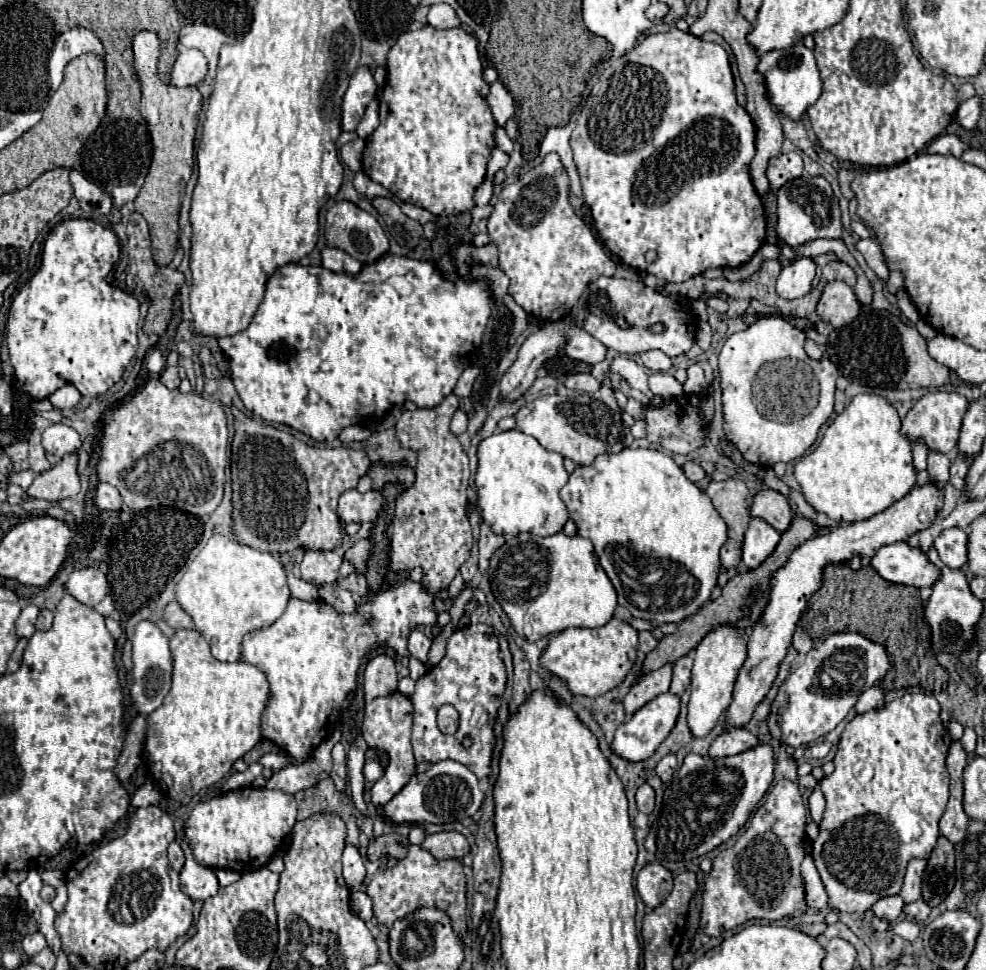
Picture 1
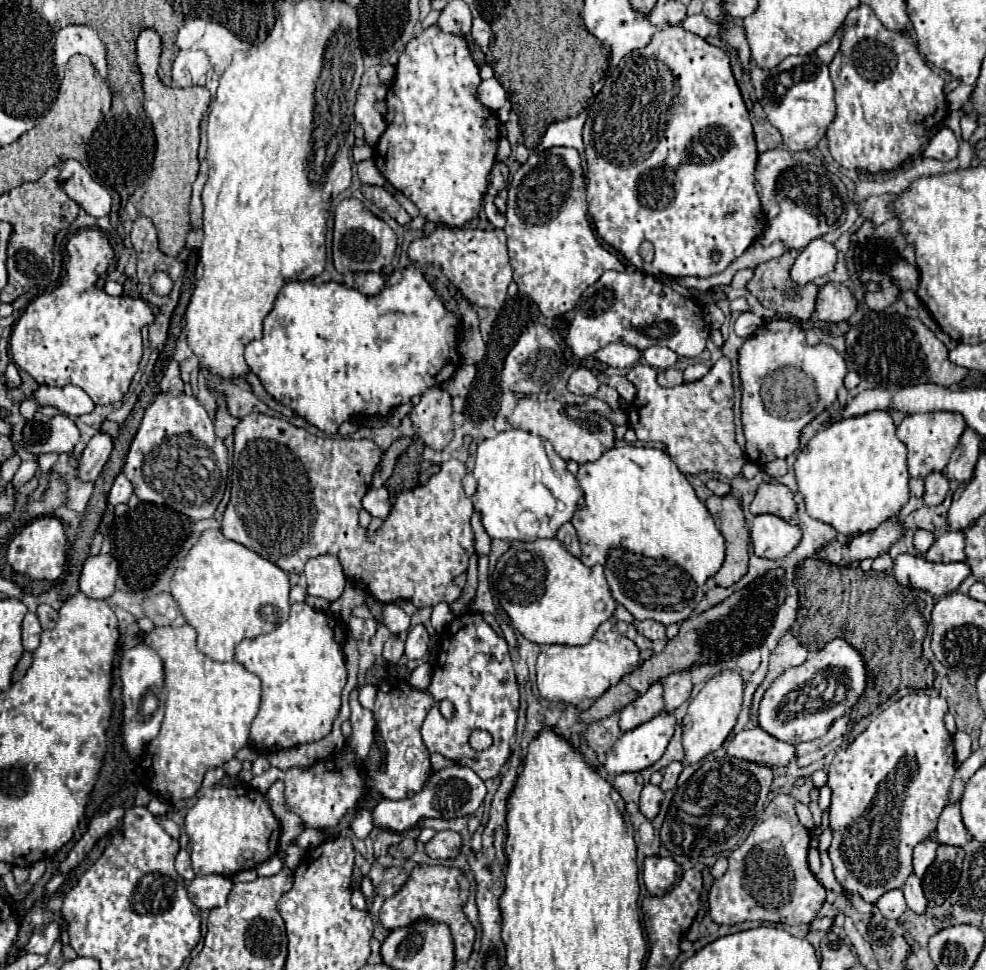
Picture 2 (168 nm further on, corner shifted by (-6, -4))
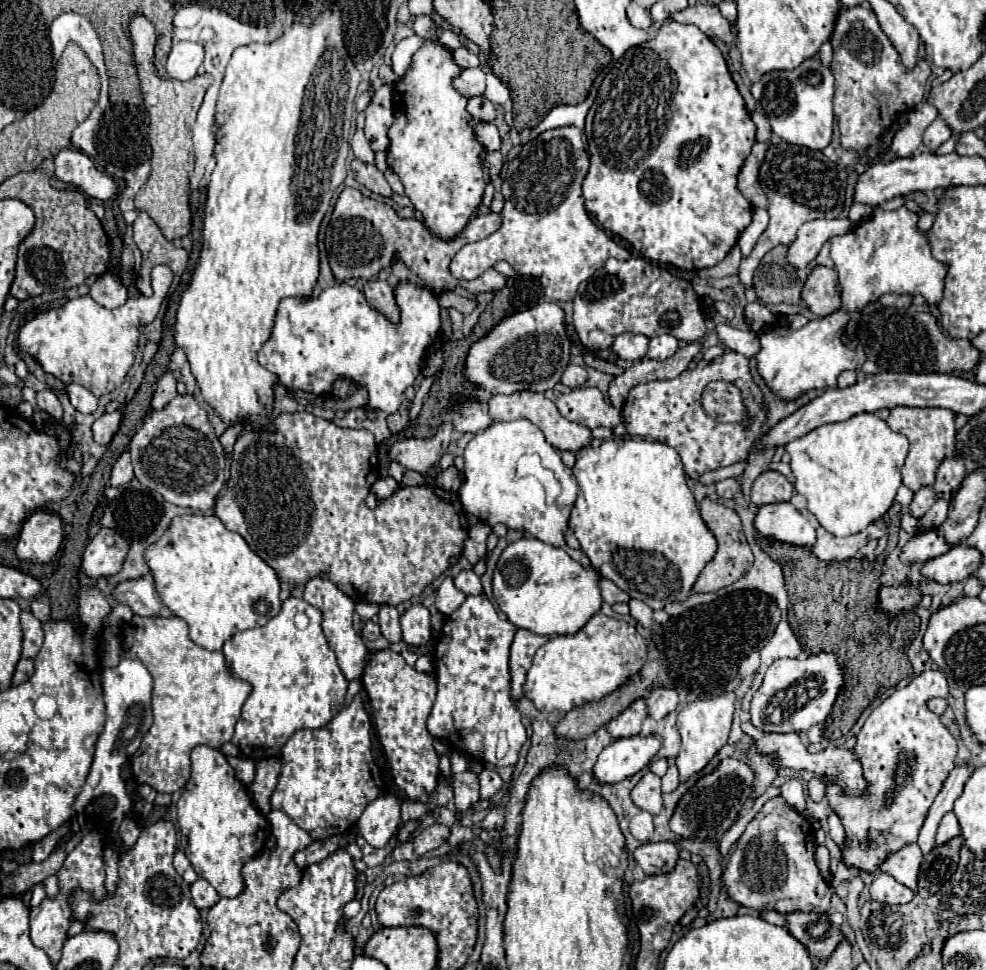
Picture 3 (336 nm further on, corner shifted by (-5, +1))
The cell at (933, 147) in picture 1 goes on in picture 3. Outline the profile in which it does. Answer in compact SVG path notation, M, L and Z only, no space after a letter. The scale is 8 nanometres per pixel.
M936 119L924 133L924 145L930 149L930 151L936 151L944 141L948 141L952 135L952 129L946 125L944 119Z

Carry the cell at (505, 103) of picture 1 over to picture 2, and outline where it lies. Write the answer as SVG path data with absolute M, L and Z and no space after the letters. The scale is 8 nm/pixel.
M491 78L491 80L483 80L479 84L479 90L475 90L475 98L479 98L479 102L483 102L489 110L497 112L503 106L503 102L507 100L507 94L505 94L503 86L495 78Z

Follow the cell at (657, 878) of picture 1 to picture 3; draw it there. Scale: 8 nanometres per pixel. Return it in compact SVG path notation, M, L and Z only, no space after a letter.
M672 841L644 843L634 851L634 859L646 875L664 875L674 869L678 861L678 847Z

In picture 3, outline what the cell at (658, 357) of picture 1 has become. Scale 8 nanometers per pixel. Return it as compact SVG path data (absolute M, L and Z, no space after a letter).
M662 335L662 337L654 337L650 339L650 347L648 347L648 357L656 359L656 361L664 361L668 357L672 357L678 349L678 341L670 335Z

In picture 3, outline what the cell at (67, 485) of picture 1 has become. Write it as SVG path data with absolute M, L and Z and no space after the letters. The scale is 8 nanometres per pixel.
M114 411L114 413L104 413L100 419L94 421L92 433L94 433L94 441L98 445L108 445L112 441L114 433L120 427L120 417L122 417L122 413Z

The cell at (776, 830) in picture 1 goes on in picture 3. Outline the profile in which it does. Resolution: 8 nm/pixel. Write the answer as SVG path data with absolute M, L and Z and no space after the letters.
M778 795L766 801L758 815L748 823L746 831L736 841L736 849L722 871L720 881L734 903L750 907L756 913L826 913L830 909L832 893L816 867L814 849L816 841L812 823Z

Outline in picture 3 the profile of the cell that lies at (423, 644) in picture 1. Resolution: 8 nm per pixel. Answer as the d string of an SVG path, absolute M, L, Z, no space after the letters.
M412 605L402 617L402 639L408 645L420 647L430 639L430 613L424 605Z

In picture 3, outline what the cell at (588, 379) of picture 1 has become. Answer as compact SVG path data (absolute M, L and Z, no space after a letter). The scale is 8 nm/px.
M568 365L566 371L562 373L562 385L566 387L582 387L586 381L588 381L588 373L584 367Z

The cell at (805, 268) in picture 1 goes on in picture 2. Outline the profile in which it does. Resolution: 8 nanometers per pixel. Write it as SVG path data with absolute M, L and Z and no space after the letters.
M813 238L797 256L791 278L797 284L813 282L819 276L825 276L833 270L837 260L837 248L831 242L825 242L823 238Z

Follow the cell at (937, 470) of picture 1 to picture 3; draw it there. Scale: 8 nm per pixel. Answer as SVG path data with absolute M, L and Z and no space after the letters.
M922 487L922 489L918 489L916 495L914 495L914 499L912 499L912 503L910 503L910 513L920 519L934 505L936 499L938 499L938 495L936 495L934 487Z

